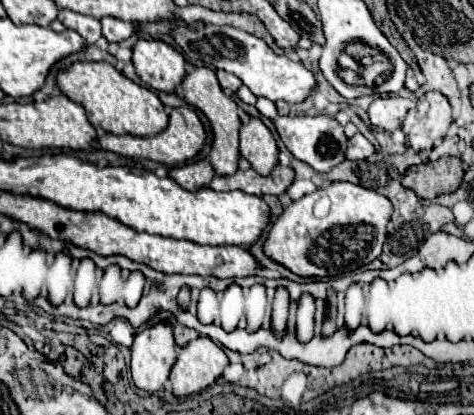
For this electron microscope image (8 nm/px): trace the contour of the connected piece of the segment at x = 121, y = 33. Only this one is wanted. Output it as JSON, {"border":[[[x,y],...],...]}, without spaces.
{"border":[[[103,17],[101,25],[103,25],[103,35],[107,37],[107,41],[113,41],[113,43],[129,39],[131,35],[135,35],[141,29],[139,23],[121,21],[121,19],[115,19],[115,17]]]}

